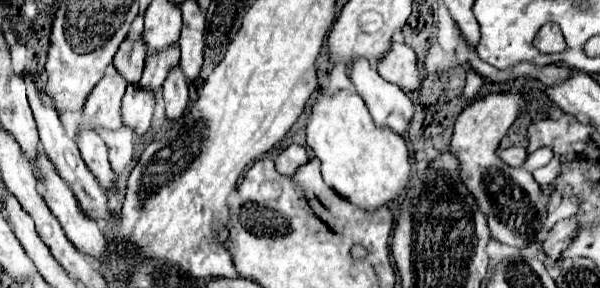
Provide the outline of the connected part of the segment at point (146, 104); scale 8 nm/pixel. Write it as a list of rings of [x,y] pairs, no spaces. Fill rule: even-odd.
[[[128,86],[122,98],[122,122],[134,134],[144,136],[150,128],[150,118],[154,112],[154,96],[146,96],[138,86]]]

